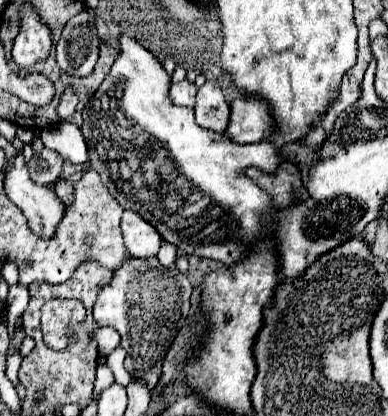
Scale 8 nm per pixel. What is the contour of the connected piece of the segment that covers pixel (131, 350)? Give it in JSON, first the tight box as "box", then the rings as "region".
{"box":[93,258,193,394],"region":[[[133,258],[113,274],[113,280],[101,290],[93,306],[95,322],[99,326],[113,326],[119,332],[119,346],[127,352],[125,370],[133,378],[145,382],[151,394],[161,378],[165,354],[171,348],[179,326],[185,324],[185,318],[189,314],[191,292],[193,286],[189,278],[177,268],[163,268],[157,258],[149,258],[143,262]]]}

